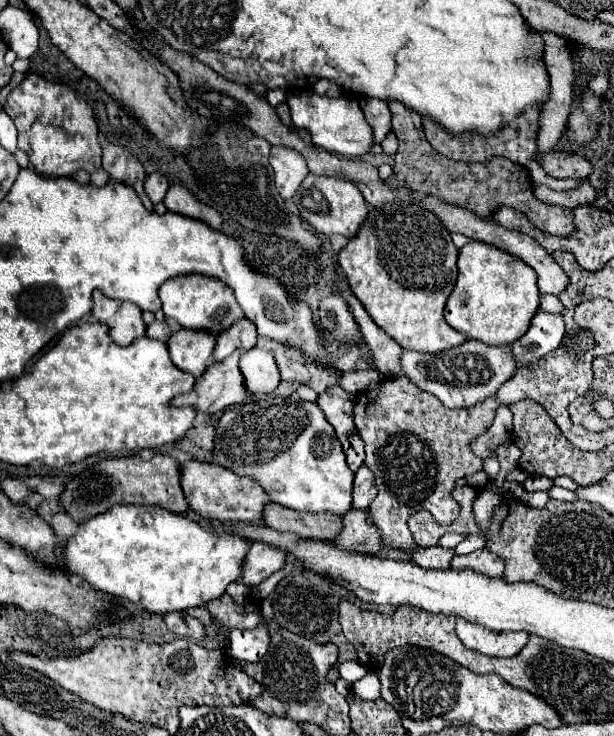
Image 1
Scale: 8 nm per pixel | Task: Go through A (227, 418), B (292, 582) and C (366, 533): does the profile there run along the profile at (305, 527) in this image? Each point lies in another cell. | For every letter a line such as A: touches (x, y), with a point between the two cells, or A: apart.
A: touches (304, 511)
B: apart
C: touches (340, 531)

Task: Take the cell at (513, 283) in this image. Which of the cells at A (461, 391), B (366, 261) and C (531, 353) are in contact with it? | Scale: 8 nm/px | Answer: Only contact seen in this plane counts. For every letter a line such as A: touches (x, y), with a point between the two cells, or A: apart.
A: touches (487, 343)
B: touches (449, 296)
C: touches (526, 331)

